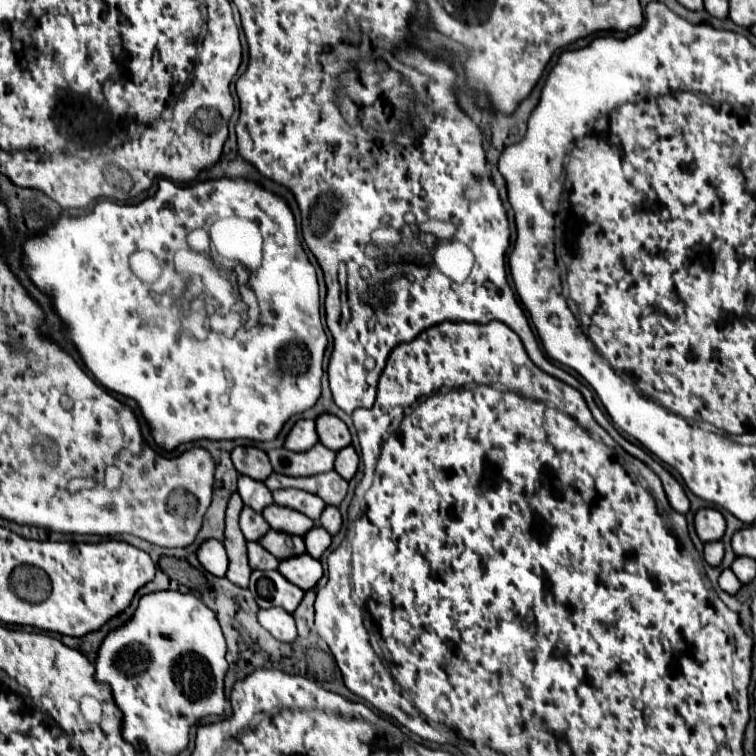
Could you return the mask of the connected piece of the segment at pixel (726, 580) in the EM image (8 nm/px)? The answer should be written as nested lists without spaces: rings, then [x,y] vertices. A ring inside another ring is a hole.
[[[723,570],[719,576],[719,586],[721,590],[725,590],[727,594],[737,594],[741,588],[741,582],[737,580],[737,576],[731,570]]]

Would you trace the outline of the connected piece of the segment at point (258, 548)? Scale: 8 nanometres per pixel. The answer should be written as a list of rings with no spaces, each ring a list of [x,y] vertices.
[[[247,542],[247,550],[251,570],[277,570],[279,560],[273,554],[269,554],[259,542]]]

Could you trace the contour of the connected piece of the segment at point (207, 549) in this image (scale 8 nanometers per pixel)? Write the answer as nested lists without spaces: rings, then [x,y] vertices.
[[[207,540],[201,544],[201,548],[197,550],[197,558],[201,562],[201,566],[211,572],[213,576],[225,576],[227,572],[227,554],[225,554],[225,546],[217,540]]]

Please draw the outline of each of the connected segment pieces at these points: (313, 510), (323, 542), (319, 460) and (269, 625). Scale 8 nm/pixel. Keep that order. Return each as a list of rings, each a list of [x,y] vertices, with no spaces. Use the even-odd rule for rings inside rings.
[[[287,488],[287,490],[275,490],[273,492],[273,500],[279,504],[279,506],[289,506],[305,516],[309,516],[313,522],[319,520],[323,508],[325,508],[325,502],[315,496],[315,494],[309,494],[305,490],[295,490],[295,488]]]
[[[315,526],[313,530],[309,530],[305,534],[305,544],[307,544],[307,552],[313,556],[313,558],[321,558],[321,554],[329,548],[331,544],[331,536],[329,532],[325,532],[325,528],[321,526]]]
[[[321,442],[307,452],[287,452],[285,448],[271,450],[269,460],[277,474],[285,476],[315,476],[333,470],[335,452]]]
[[[269,608],[269,610],[259,610],[257,612],[259,624],[277,640],[281,642],[293,642],[297,638],[297,628],[295,620],[289,612],[283,608]]]

